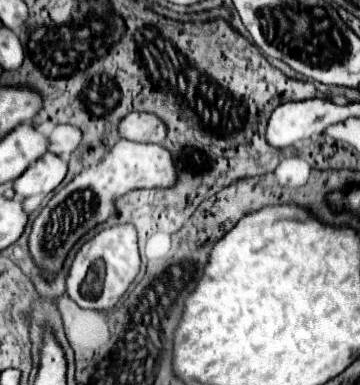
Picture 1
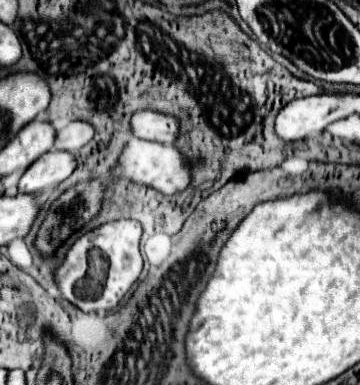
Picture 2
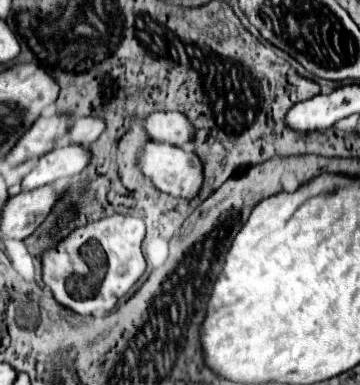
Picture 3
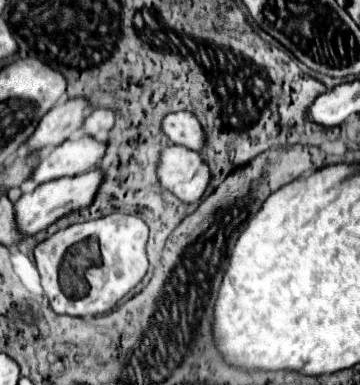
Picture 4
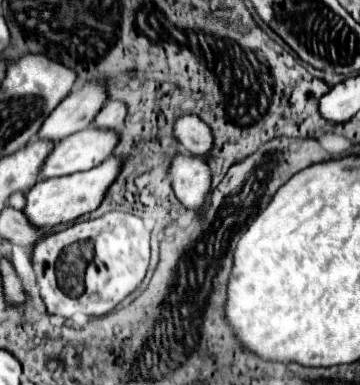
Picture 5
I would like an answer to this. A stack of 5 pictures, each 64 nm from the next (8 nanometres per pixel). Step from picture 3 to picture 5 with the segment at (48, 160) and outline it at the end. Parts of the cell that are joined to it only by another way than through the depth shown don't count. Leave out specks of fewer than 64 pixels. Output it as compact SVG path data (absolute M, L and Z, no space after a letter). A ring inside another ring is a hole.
M96 128L80 130L56 144L48 158L44 160L40 168L40 178L54 178L54 176L66 176L82 170L90 170L104 162L118 138L114 130L102 132Z

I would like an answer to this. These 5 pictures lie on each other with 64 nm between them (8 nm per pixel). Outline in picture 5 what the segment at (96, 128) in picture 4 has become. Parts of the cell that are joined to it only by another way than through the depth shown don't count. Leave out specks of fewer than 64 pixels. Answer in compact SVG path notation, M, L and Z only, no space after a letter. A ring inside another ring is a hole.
M106 102L102 110L96 114L92 126L100 130L114 130L124 124L126 118L126 106L122 102Z

